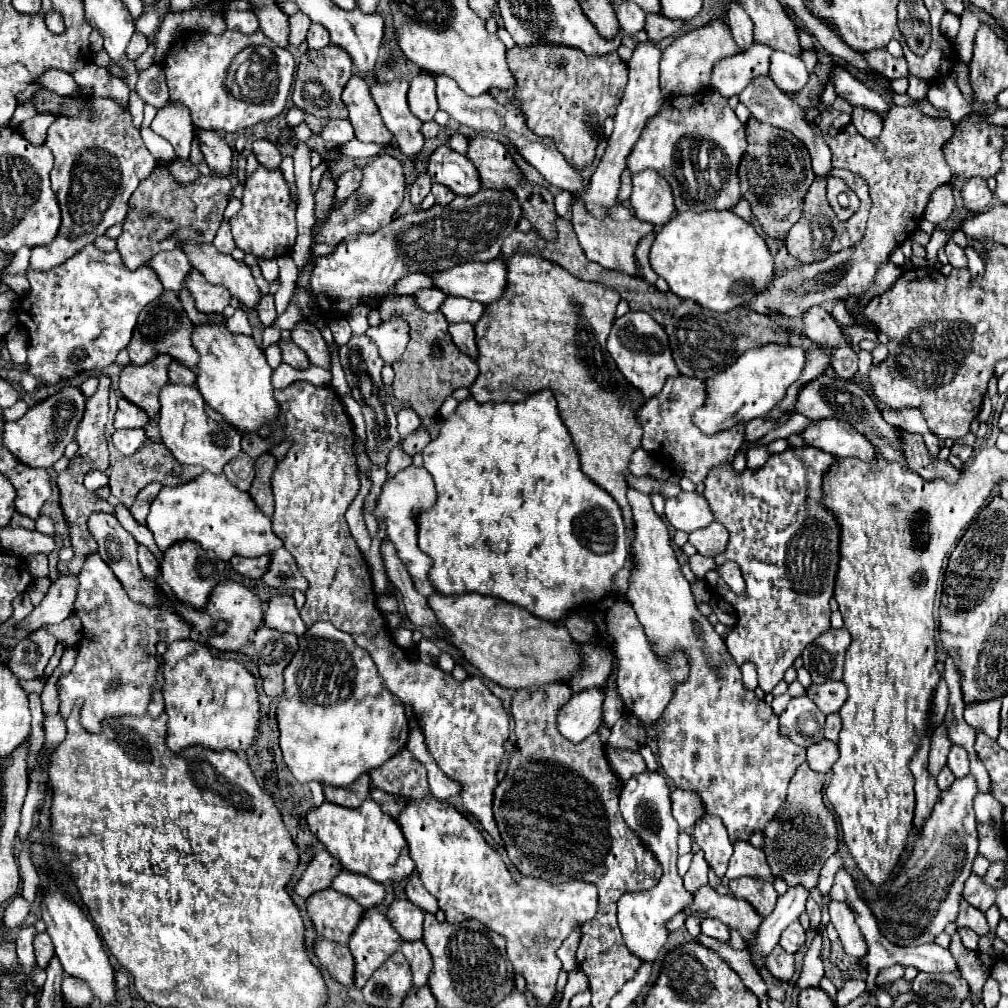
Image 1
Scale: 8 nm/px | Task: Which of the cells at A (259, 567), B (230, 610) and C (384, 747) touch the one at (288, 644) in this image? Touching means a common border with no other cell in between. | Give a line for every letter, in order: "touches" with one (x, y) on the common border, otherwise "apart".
A: apart
B: touches (255, 631)
C: touches (286, 667)

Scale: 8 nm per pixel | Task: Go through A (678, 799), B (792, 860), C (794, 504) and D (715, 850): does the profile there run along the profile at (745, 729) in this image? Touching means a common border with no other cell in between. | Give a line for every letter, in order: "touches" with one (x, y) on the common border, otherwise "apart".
A: touches (695, 794)
B: touches (786, 797)
C: touches (729, 653)
D: touches (723, 824)

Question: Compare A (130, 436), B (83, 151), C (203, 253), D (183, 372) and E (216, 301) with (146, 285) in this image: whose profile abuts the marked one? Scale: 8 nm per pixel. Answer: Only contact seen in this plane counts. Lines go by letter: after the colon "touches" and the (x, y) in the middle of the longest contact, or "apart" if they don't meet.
A: apart
B: touches (63, 261)
C: apart
D: apart
E: apart

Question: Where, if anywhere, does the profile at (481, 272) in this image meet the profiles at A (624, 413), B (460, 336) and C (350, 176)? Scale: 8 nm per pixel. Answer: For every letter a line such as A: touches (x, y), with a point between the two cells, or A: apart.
A: touches (506, 285)
B: apart
C: apart

